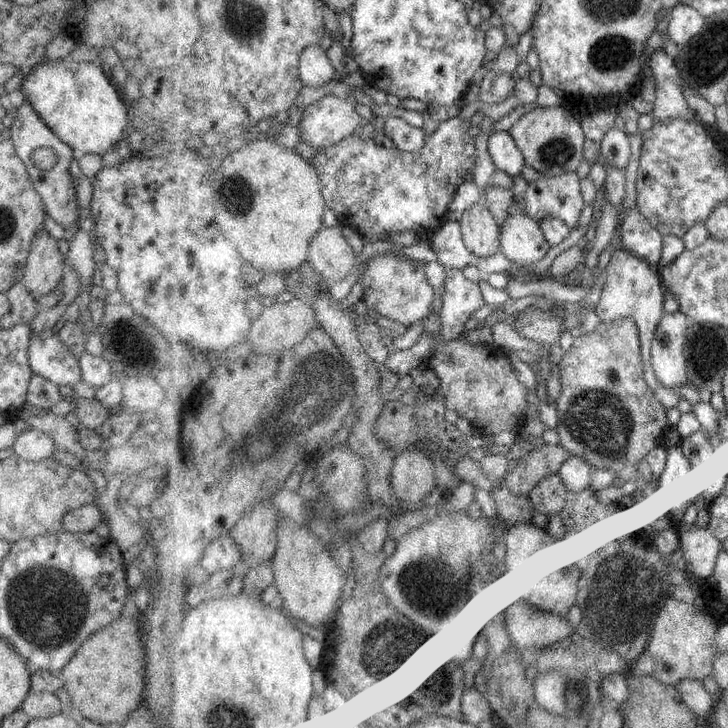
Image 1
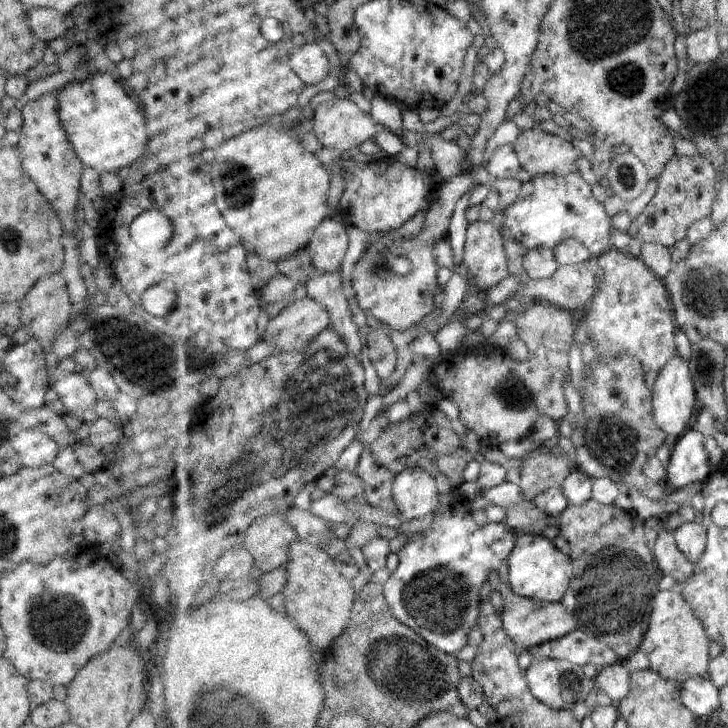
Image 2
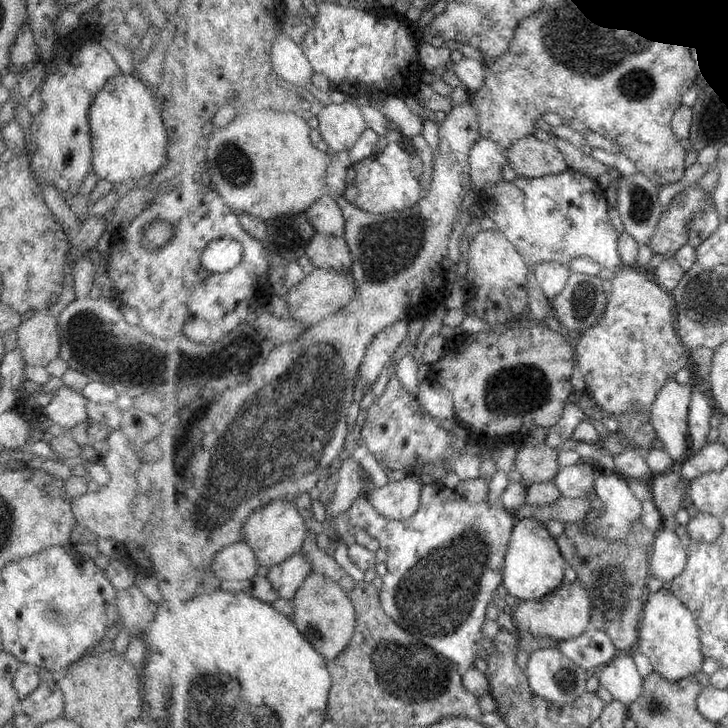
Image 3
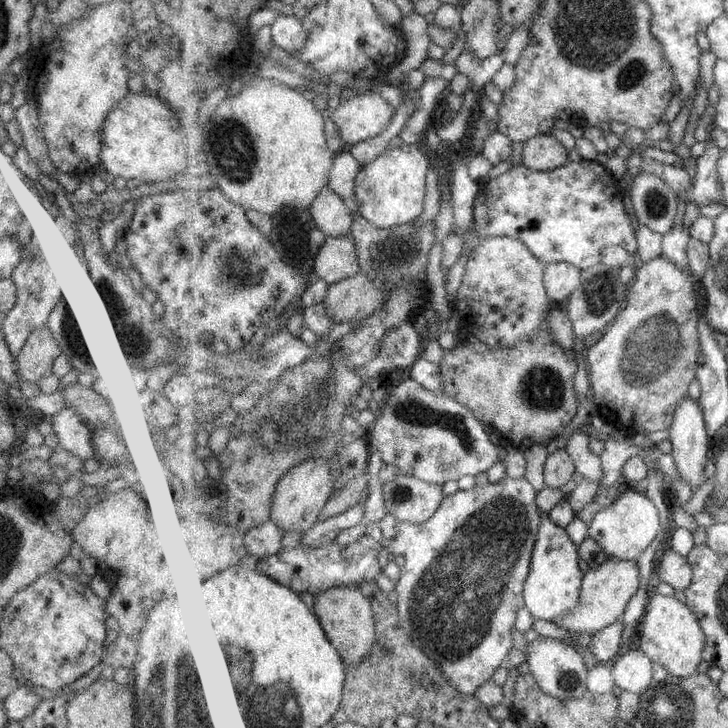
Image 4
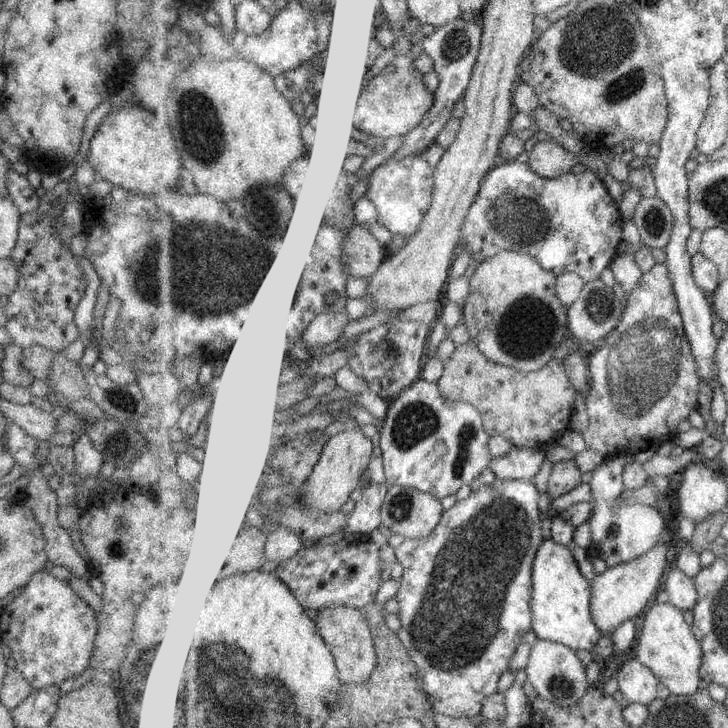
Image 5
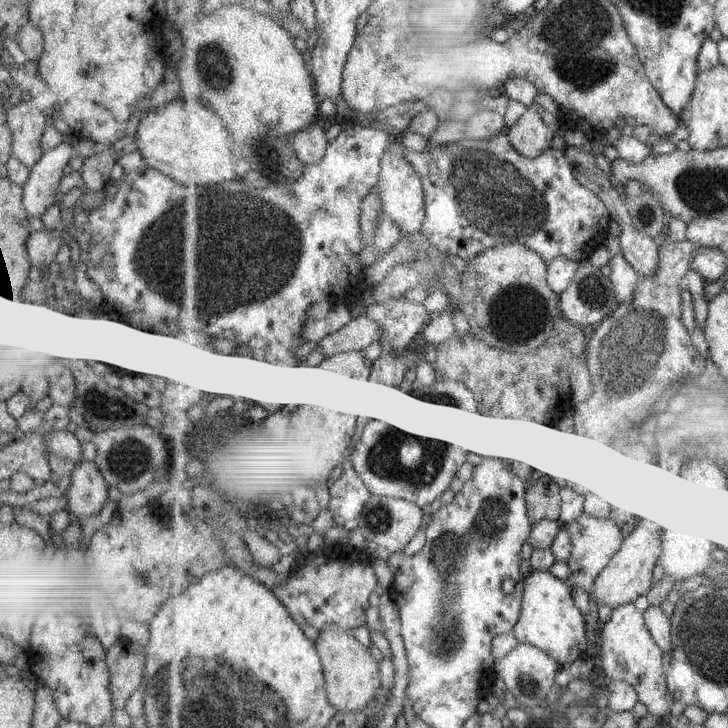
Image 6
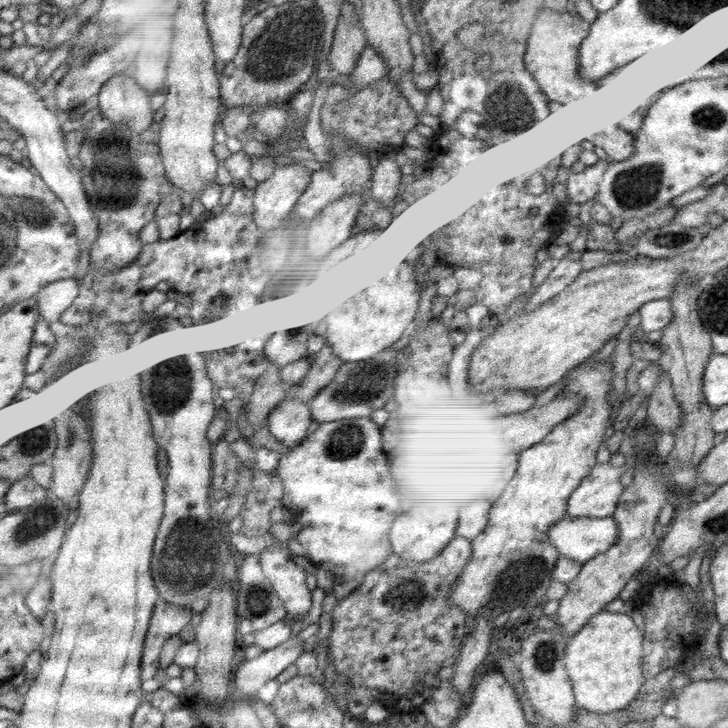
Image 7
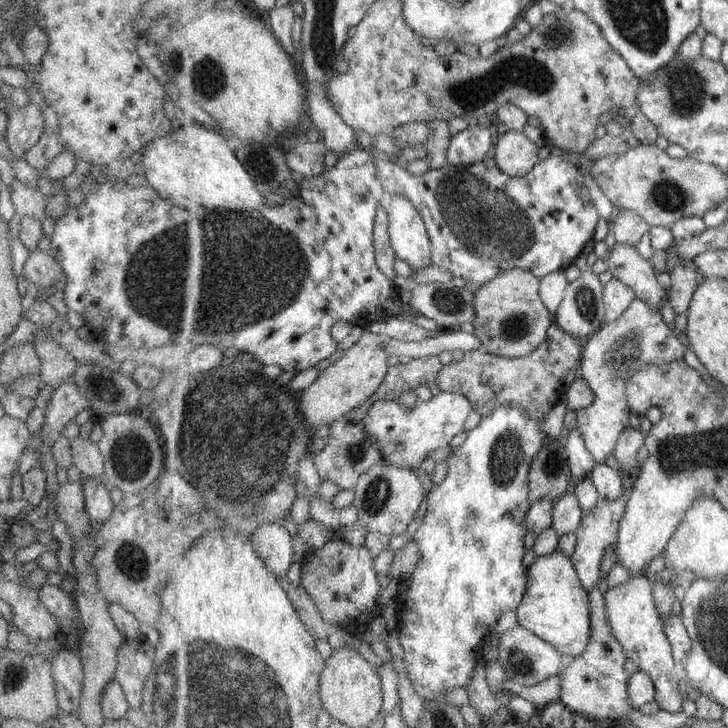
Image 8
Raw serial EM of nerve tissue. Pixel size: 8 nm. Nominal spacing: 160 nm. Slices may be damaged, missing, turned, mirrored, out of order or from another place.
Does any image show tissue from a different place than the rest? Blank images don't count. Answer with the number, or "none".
7

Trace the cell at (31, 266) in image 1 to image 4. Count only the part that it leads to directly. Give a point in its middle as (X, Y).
(35, 360)

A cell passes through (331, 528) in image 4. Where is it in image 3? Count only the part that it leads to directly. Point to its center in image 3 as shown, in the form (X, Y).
(287, 578)

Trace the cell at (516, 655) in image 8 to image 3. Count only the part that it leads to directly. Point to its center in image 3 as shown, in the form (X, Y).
(552, 674)

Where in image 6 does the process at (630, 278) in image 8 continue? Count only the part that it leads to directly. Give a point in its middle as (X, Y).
(643, 252)

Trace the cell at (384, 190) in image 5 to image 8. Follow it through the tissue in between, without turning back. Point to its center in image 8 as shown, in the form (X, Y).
(409, 233)

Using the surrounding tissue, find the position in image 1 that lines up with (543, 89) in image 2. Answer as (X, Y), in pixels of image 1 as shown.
(535, 75)

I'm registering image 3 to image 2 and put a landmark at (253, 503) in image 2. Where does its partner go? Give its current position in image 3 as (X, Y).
(244, 515)

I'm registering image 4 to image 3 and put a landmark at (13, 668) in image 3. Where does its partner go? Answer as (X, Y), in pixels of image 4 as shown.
(11, 687)

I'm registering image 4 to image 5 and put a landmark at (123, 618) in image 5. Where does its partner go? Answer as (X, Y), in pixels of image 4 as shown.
(130, 628)

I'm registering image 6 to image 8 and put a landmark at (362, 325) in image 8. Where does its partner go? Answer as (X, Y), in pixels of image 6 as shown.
(355, 306)

